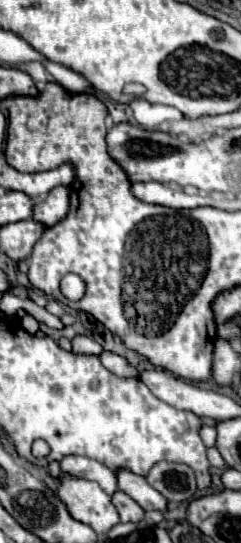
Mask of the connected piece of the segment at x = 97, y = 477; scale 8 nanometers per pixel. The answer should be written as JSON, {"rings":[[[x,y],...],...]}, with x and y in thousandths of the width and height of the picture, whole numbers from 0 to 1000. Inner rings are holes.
{"rings":[[[274,840],[274,843],[257,843],[249,858],[257,858],[257,869],[274,869],[274,873],[407,888],[415,899],[448,910],[473,910],[490,899],[481,873],[407,847],[382,847],[357,840]]]}

